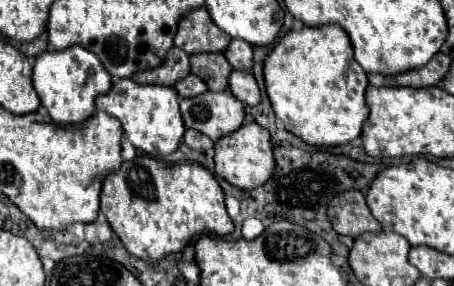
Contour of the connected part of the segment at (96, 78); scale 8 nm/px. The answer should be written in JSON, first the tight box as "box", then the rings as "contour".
{"box":[32,45,112,125],"contour":[[[72,45],[64,51],[48,49],[36,55],[32,77],[34,77],[34,89],[38,91],[38,97],[40,97],[40,105],[60,125],[80,123],[88,119],[94,113],[94,97],[100,93],[108,93],[112,85],[112,77],[102,67],[100,59],[92,51],[80,45]]]}

